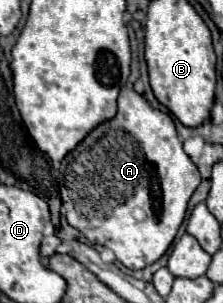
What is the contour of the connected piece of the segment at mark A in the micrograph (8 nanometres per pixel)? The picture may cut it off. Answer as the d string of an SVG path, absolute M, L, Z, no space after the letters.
M121 88L117 114L95 126L79 146L63 158L59 192L65 218L73 228L77 228L91 244L111 248L117 260L129 270L141 270L159 260L171 246L187 212L187 202L199 182L199 170L183 152L173 118L153 108L143 94Z

